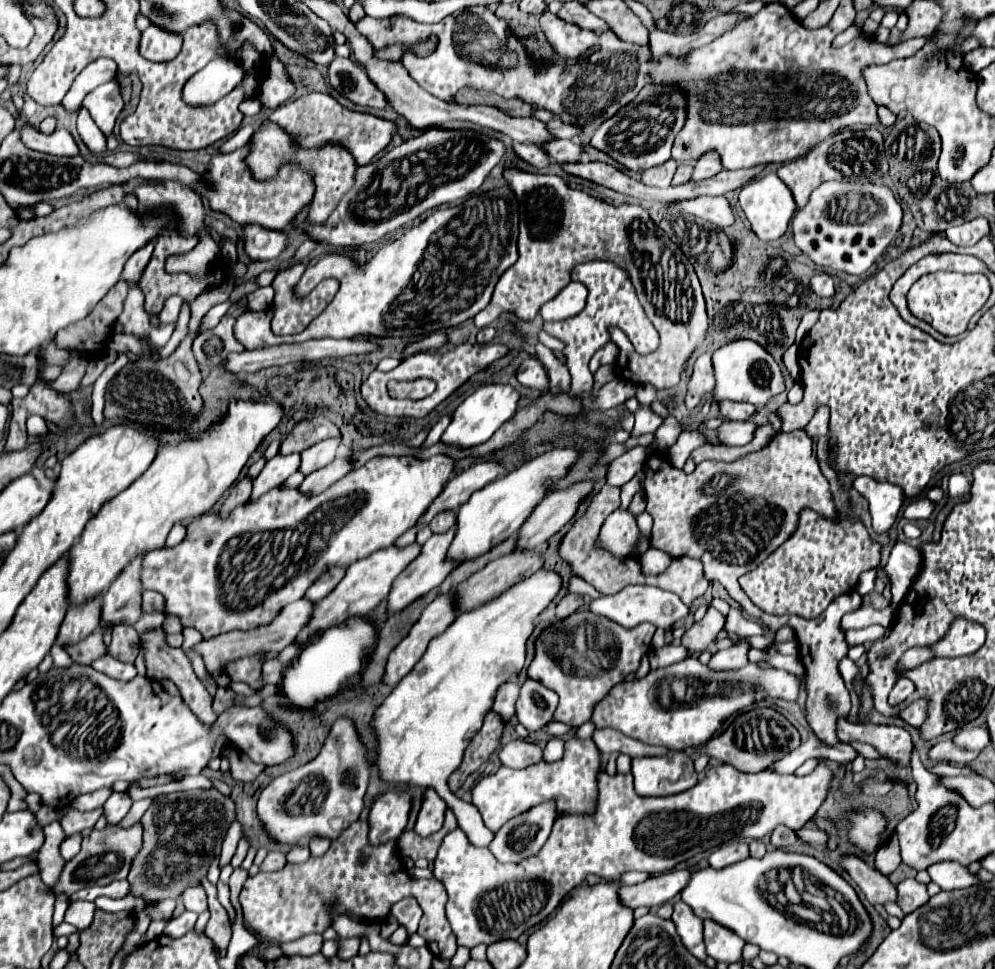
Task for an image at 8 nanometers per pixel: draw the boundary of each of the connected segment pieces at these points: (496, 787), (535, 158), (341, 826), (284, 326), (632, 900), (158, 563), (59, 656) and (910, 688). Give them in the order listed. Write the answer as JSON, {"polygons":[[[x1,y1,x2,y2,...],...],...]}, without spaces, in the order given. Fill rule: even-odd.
{"polygons":[[[568,739,564,747,564,757,554,763,536,763,524,769,500,767,494,775,480,779,472,789,472,803,478,807,484,825,490,831,498,831,512,817,532,809,534,805,554,801,558,815,590,815,596,809,596,781,602,769,602,753,592,739]],[[522,143,522,145,514,145,514,151,518,157,522,157,524,161,528,161,530,165,542,169,542,167,548,167,548,157,546,153,542,153,542,147,540,145,528,145,528,143]],[[338,719,316,759,276,777,258,799,258,819,264,831,280,845,296,845,302,839,338,839,364,809,364,793,370,779,370,763,358,741,354,725]],[[298,263,298,265,292,265,292,267,286,267,286,269,278,271,276,277,274,277,274,281,272,281,272,289,276,291,276,293,274,293,274,299,272,299,272,311,274,311,272,331,274,331,276,335,292,335,292,333,304,331,306,325,324,311,324,307,332,301,332,297,336,295,338,287,340,287,338,279,326,279,326,281,322,281,310,295,298,297,298,295,294,293,294,287,298,285,298,281,300,281,300,277,302,277,304,271,306,271,306,265]],[[670,871,670,873,660,873,652,875,650,879,630,885,630,887,620,887,620,903,636,909,636,907,660,907,676,897,680,889,688,881,688,871]],[[436,455,428,461,416,457,374,457,320,495,304,497,298,489,272,489,258,501,248,501,242,507,236,507,226,521,218,515,202,515,190,523,182,543,144,555,142,587,162,593,166,597,166,611,178,615,184,627,198,629,204,639,234,629,266,625,284,606,303,598,310,585,327,569,350,567,350,563,394,545,404,531,416,525,430,501,442,491,452,475,452,467,452,461,444,455],[224,545,226,565,220,565],[296,565,300,565,298,571,306,572,284,585,284,571,296,571]],[[55,642,50,650,54,666,58,668,68,668,71,666,74,662,68,653,64,649,56,647,60,646]],[[900,677,894,685,894,689,890,691,890,697,888,697,888,703,890,705,900,705,902,701,906,701,912,693,916,691,916,685,908,679,908,677]]]}

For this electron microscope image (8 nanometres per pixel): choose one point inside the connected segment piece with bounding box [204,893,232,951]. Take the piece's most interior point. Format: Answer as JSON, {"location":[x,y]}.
{"location":[218,929]}

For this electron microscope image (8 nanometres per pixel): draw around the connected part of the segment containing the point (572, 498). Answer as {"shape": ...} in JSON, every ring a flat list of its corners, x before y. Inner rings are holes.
{"shape":[[578,483,566,491,556,491,538,503,538,509,530,515,530,521,518,531,516,547,534,549,558,533,576,513,582,499,592,491,592,483]]}

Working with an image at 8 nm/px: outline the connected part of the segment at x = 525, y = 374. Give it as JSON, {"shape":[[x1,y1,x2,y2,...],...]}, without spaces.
{"shape":[[530,357,526,359,520,369,518,369,518,381,524,385,524,387,530,387,534,391,538,391,540,395,546,395,550,391,550,379,546,375,546,369,544,365,536,359,536,357]]}

